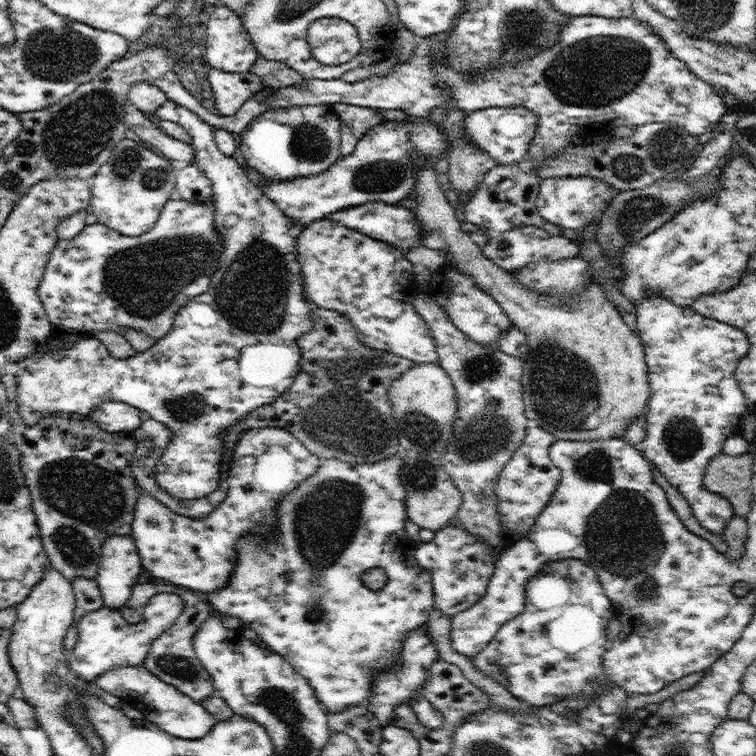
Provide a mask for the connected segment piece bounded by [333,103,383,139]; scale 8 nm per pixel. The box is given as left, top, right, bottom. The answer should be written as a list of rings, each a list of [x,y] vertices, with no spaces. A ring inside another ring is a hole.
[[[336,103],[333,106],[340,121],[352,129],[357,139],[362,139],[364,134],[370,131],[374,125],[383,122],[382,109],[366,108],[346,103]]]

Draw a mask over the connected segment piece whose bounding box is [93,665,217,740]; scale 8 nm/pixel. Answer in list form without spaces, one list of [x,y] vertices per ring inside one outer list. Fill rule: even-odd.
[[[130,665],[106,671],[93,685],[118,696],[122,703],[129,704],[144,713],[144,718],[154,722],[162,731],[178,738],[194,740],[206,737],[217,723],[216,717],[192,698],[182,694],[175,686],[152,674],[144,665]]]

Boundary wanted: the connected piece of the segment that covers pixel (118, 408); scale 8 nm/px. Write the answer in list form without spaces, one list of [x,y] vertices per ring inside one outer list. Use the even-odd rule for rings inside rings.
[[[114,400],[102,402],[92,414],[88,414],[88,417],[102,429],[117,433],[135,432],[143,423],[140,419],[140,410],[126,402],[114,402]]]

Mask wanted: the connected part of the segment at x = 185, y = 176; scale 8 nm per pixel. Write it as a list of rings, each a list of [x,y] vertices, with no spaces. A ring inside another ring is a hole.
[[[196,164],[178,170],[175,178],[174,192],[170,195],[170,200],[188,200],[200,204],[213,198],[212,184]]]

